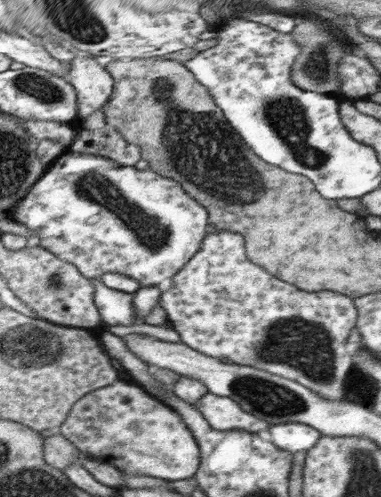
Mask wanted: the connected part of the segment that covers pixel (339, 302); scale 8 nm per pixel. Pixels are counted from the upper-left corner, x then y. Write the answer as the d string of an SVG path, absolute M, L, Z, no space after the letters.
M212 232L212 234L208 234L208 238L204 238L204 250L200 250L200 254L195 254L188 262L188 266L184 266L184 270L179 272L180 274L176 274L176 282L172 282L172 286L164 286L158 301L160 308L166 313L166 322L172 325L173 330L178 333L180 342L206 356L224 362L265 370L270 374L294 380L294 382L306 386L308 390L312 390L313 394L321 398L334 401L344 400L342 399L342 378L346 376L346 372L352 366L350 364L350 354L344 350L344 344L346 344L346 338L350 334L350 328L354 326L354 322L358 322L358 310L354 310L348 296L336 294L336 292L330 292L330 290L320 290L320 292L296 290L294 286L266 274L262 268L258 268L258 266L254 266L252 262L246 260L244 248L242 248L242 236L232 234L232 232Z

